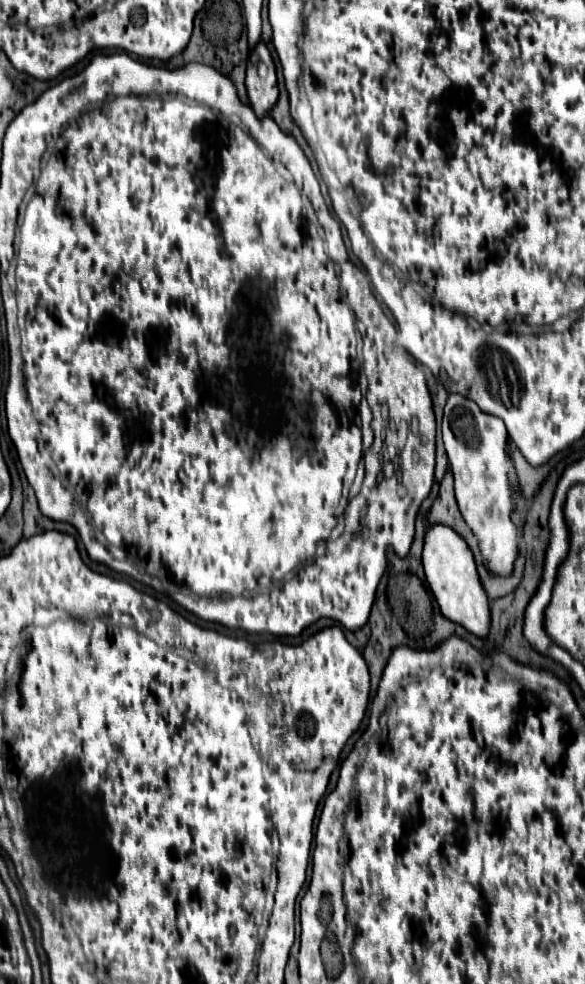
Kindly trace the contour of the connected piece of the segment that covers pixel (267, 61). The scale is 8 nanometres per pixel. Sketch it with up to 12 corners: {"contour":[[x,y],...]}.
{"contour":[[263,41],[249,53],[245,85],[257,117],[279,99],[271,53]]}

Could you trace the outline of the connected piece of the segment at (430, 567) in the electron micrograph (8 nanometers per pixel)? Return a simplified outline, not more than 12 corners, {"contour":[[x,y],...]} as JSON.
{"contour":[[451,527],[425,535],[427,583],[453,623],[485,637],[489,599]]}

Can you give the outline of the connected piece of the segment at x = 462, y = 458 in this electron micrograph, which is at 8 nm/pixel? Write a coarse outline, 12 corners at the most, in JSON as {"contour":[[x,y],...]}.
{"contour":[[451,393],[443,441],[485,565],[509,575],[519,527],[505,423]]}

